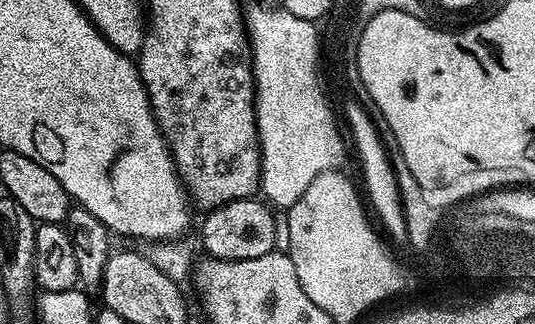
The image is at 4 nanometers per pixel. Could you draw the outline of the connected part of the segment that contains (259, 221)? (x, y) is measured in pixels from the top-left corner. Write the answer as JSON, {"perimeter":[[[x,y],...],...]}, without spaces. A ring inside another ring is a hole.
{"perimeter":[[[262,198],[238,199],[220,207],[212,207],[203,219],[199,239],[208,256],[221,261],[249,261],[253,257],[265,257],[276,250],[275,238],[280,238],[281,227],[275,224],[276,212]]]}

